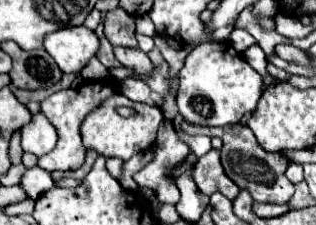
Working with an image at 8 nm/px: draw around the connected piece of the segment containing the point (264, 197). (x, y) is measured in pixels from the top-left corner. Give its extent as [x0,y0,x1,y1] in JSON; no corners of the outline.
[180,121,294,203]

